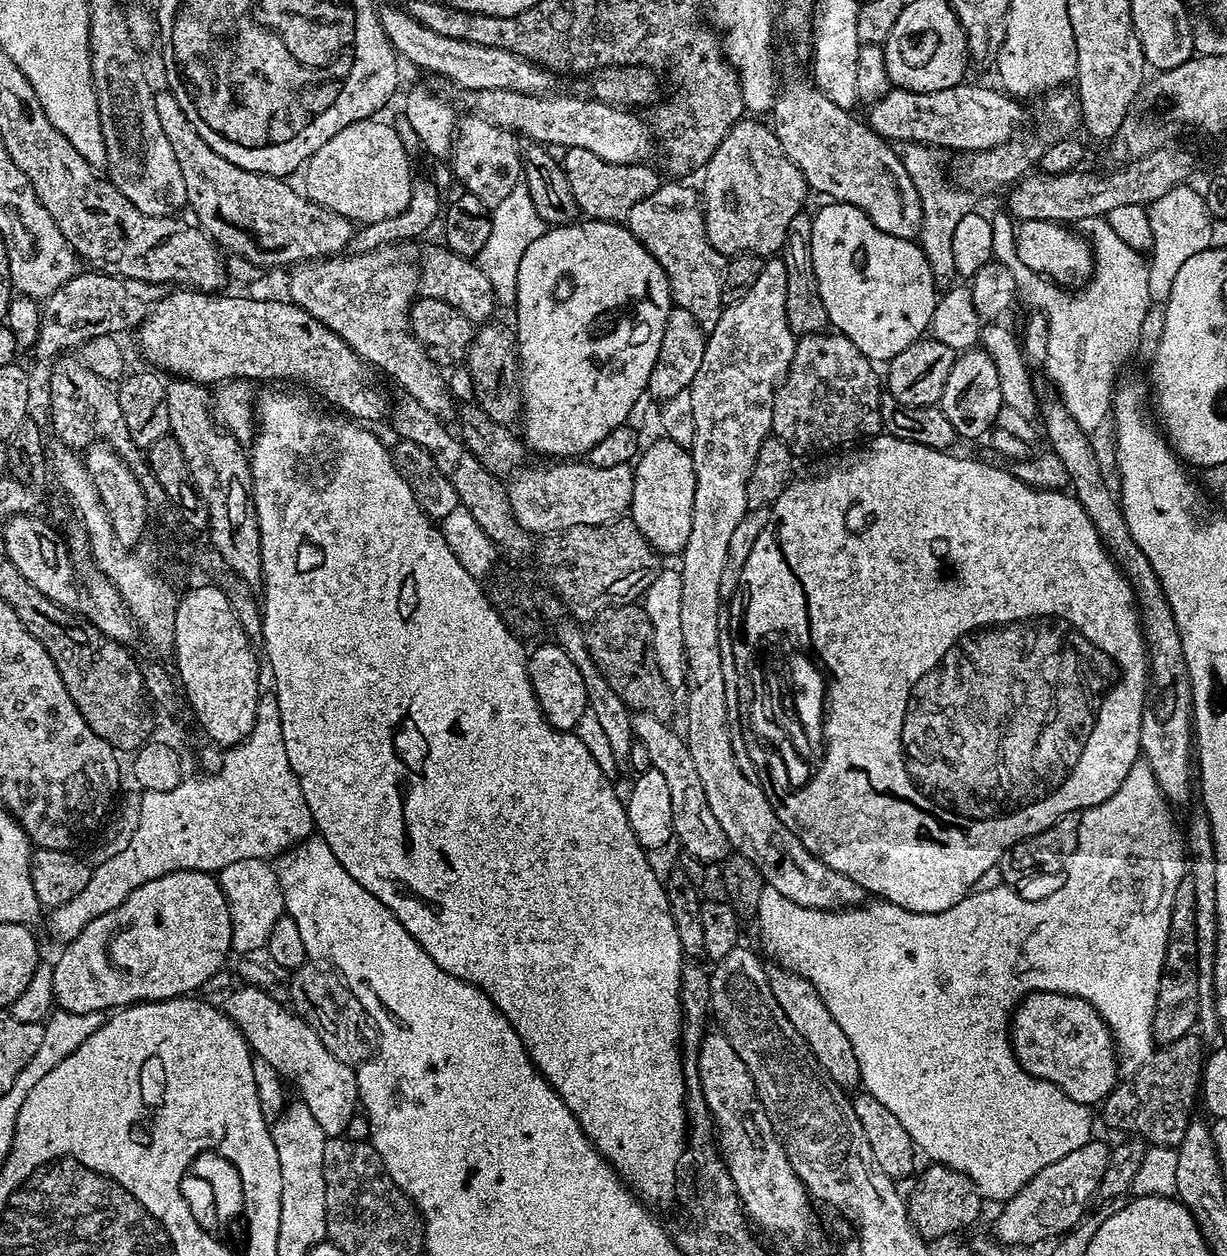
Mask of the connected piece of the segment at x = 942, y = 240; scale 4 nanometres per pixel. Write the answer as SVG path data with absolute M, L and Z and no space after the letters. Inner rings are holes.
M901 143L898 148L900 161L906 166L910 178L920 195L922 202L922 222L920 223L920 235L918 243L920 249L926 254L930 262L930 270L936 275L937 281L953 279L956 276L954 266L954 230L958 222L966 213L973 211L973 193L965 190L944 177L944 156L941 149L933 148L927 144Z

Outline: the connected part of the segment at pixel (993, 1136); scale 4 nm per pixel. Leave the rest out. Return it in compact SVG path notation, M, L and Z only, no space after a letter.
M1137 762L1130 766L1130 774L1122 778L1122 786L1118 786L1118 790L1110 794L1106 802L1079 813L1078 847L1063 877L1064 885L1057 892L1050 893L1045 900L1027 900L1014 889L1001 886L981 892L973 891L964 896L962 902L950 906L950 910L942 910L938 914L911 912L887 902L872 902L872 905L869 903L867 906L827 912L798 906L798 902L790 902L790 898L782 898L778 890L765 886L762 898L758 898L754 920L755 923L760 923L760 936L764 939L765 950L773 952L780 959L777 960L779 967L787 968L790 972L799 972L814 986L814 990L818 990L822 1002L826 1002L826 1010L834 1014L834 1022L842 1026L846 1038L850 1038L850 1046L854 1046L854 1058L858 1058L863 1091L878 1098L878 1102L882 1102L882 1106L886 1106L886 1110L890 1110L890 1114L894 1114L894 1118L898 1118L898 1122L906 1126L906 1134L910 1134L917 1149L923 1155L925 1152L929 1156L927 1159L937 1164L947 1164L961 1170L984 1168L984 1180L990 1191L1011 1194L1022 1190L1022 1186L1026 1186L1026 1182L1030 1182L1030 1178L1034 1178L1038 1170L1050 1166L1050 1162L1058 1162L1056 1087L1025 1072L1012 1052L1010 1025L1012 1014L1020 1001L1031 992L1061 992L1077 996L1091 1004L1100 1004L1100 1008L1132 1008L1132 1016L1140 1016L1140 1040L1144 1040L1144 1052L1152 1052L1148 1048L1148 1042L1152 1039L1156 995L1164 969L1172 907L1178 886L1186 879L1186 840L1182 835L1181 825L1180 828L1176 825L1171 810L1173 811L1150 766L1146 762Z

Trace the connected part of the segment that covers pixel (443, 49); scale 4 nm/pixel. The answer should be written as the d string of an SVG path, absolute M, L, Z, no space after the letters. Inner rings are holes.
M381 7L379 13L382 30L397 57L404 59L405 56L414 67L437 72L438 75L445 76L450 83L457 84L460 88L468 88L469 93L482 90L514 90L548 94L553 91L553 73L532 63L531 60L523 60L520 56L510 54L510 50L498 50L494 46L478 46L475 42L462 42L458 38L446 38L442 34L434 34L434 30L419 24L403 7Z

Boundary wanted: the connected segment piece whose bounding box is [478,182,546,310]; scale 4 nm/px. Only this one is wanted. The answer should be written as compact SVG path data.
M518 183L502 202L492 209L492 225L490 238L486 238L486 246L482 246L478 263L482 274L490 278L490 286L494 290L494 298L501 309L515 309L518 298L518 266L522 262L522 254L533 242L538 242L546 230L544 219L534 210L534 201L530 198L530 190L524 183Z

